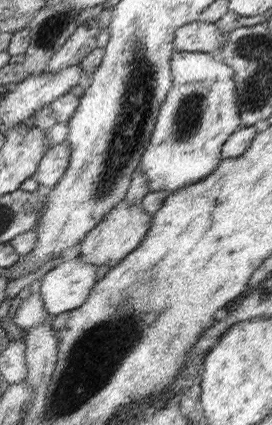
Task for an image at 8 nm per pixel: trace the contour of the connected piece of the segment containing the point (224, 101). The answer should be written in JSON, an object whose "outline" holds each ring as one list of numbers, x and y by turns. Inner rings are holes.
{"outline":[[177,51,174,54,172,68,175,87,164,102,151,145,141,164,150,176,150,191,166,189,170,190,170,193,212,176,222,164,228,137,242,127,240,107,236,98,235,74,221,58,220,53]]}

